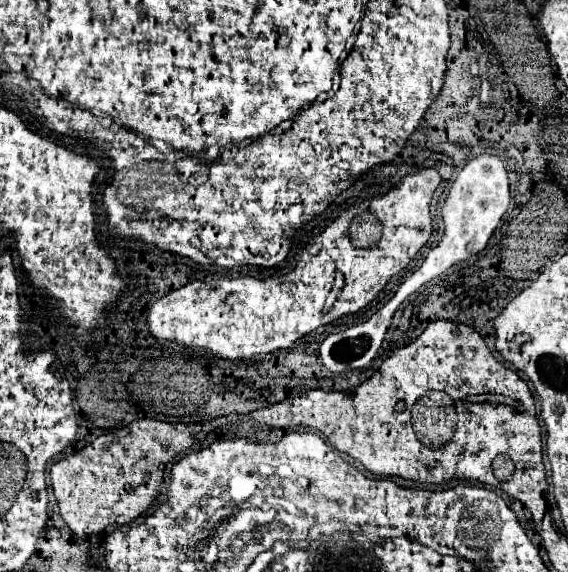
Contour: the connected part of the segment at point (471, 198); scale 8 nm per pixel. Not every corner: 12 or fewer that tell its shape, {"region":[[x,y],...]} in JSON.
{"region":[[480,154],[442,208],[442,242],[412,274],[429,282],[486,248],[510,204],[508,172]]}

